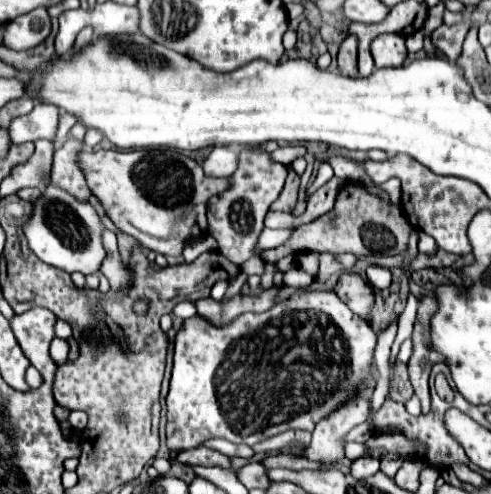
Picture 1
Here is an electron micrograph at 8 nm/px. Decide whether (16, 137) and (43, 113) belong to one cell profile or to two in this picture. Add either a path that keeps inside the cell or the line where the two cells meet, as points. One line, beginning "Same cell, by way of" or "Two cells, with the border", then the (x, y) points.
Same cell, by way of (29, 124)

